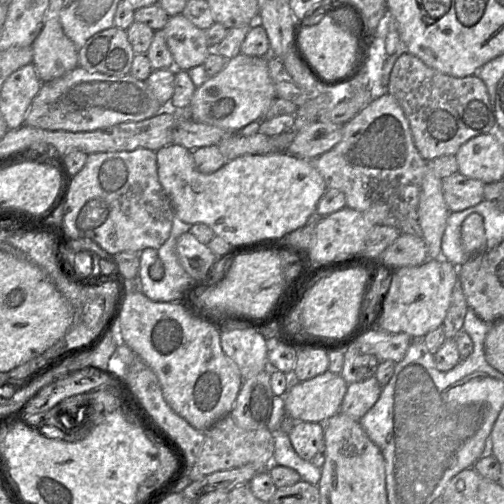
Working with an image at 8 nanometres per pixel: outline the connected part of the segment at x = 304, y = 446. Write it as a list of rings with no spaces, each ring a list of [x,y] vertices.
[[[294,422],[288,437],[295,452],[306,461],[311,461],[324,443],[323,424],[318,422]]]

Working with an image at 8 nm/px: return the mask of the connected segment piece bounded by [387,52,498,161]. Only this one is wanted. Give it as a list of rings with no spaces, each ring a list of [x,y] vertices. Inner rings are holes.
[[[408,52],[396,59],[387,92],[401,106],[409,122],[414,145],[426,161],[455,155],[469,139],[495,132],[498,128],[487,87],[477,75],[453,77],[427,66]]]

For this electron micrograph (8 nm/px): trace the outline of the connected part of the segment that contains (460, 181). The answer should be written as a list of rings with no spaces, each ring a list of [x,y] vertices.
[[[456,172],[442,179],[442,193],[449,212],[459,212],[479,204],[483,198],[483,182]]]

